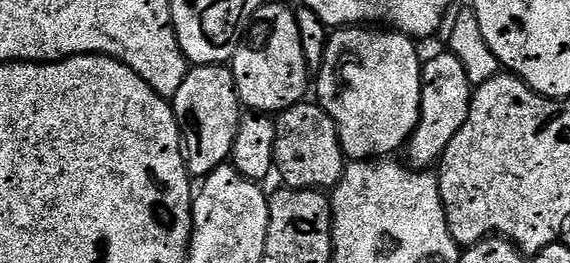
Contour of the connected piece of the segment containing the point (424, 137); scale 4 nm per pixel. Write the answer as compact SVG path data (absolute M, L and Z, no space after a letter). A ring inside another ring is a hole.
M450 53L433 55L424 60L421 69L421 116L417 128L409 138L410 166L419 169L429 169L440 160L441 154L451 145L451 137L463 129L463 121L467 121L469 106L473 100L475 87L469 83L467 71L463 69L462 61Z

